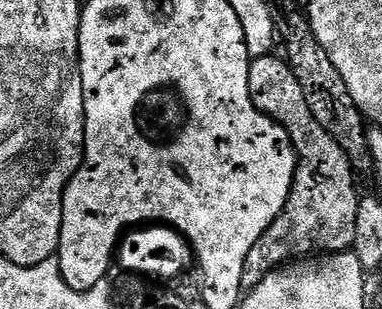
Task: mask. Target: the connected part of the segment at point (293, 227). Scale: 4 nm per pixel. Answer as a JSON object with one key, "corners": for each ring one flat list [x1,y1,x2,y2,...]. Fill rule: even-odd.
{"corners":[[271,52,253,59,250,64,248,82,252,92,252,100,261,114,267,114,271,120,278,122,290,133,294,150,298,156,297,172,294,174,292,192,286,201,279,217,260,236,258,243,248,252,248,260,244,264,243,287,253,288,260,285,270,274,283,264,311,255,323,250,325,253,345,253,349,251,356,238,356,212,361,202,360,193,356,188,356,171,353,162,344,152,335,138,312,115,304,88,300,88,300,80,296,80,296,72,291,68,285,57]]}

